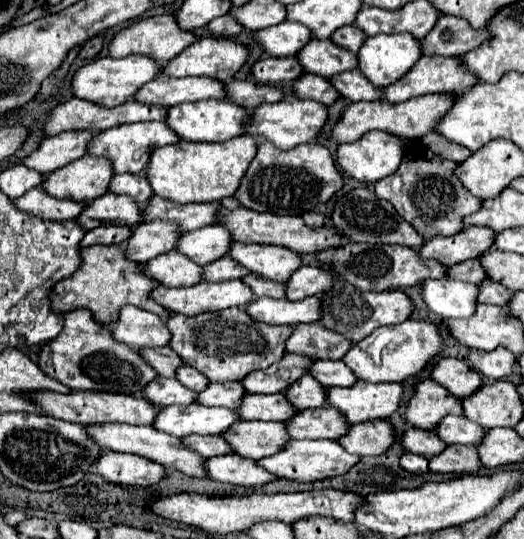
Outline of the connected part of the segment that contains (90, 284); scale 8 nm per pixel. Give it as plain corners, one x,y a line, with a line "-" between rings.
110,244
110,246
88,246
82,248
82,264
76,270
76,274
72,278
60,280
56,284
56,300
54,300
54,312
70,312
76,308
86,308
94,314
94,318
102,324
110,324
110,322
118,322
118,310
124,304
132,304
136,308
142,310
150,310
154,314
158,314
160,318
168,318
170,312
156,304
150,294
154,288
158,288
160,284
154,282
154,278
146,276
142,270
142,262
130,262
130,258
126,258
126,252
122,246
118,244

